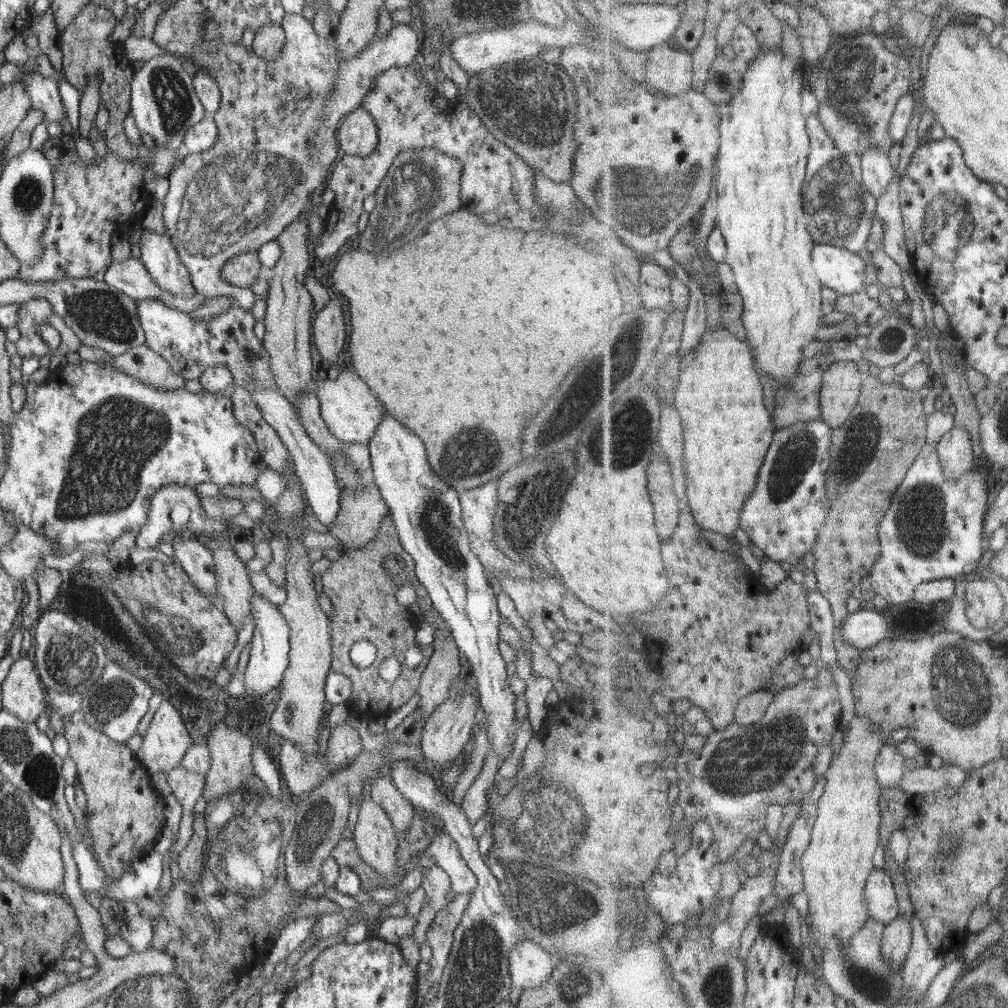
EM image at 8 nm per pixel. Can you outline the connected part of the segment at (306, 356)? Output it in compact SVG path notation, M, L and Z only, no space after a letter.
M319 191L302 210L302 214L284 228L282 234L276 236L276 240L282 247L282 254L278 258L273 270L274 276L270 281L268 297L266 298L266 314L264 319L265 335L263 337L264 350L270 354L270 372L276 380L278 392L294 404L312 389L312 355L310 355L310 329L311 320L314 317L312 294L308 288L304 288L304 279L309 274L310 264L315 264L312 257L310 242L309 218L313 214L326 218L329 206L320 199Z

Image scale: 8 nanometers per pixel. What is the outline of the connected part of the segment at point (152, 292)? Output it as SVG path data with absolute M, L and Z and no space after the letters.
M133 256L126 259L112 260L110 266L105 270L104 282L124 292L126 296L134 298L136 301L142 299L159 300L161 294L170 294L170 290L162 290L151 274L148 274L146 266L142 261Z

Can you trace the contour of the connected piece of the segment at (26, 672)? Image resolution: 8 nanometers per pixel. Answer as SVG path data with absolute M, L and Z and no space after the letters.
M22 657L12 663L10 673L1 683L1 692L3 709L8 710L10 714L20 718L26 724L36 722L48 704L46 689L41 684L32 657Z

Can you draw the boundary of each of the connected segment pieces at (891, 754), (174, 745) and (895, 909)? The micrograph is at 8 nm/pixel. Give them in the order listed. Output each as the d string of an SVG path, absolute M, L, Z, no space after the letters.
M896 745L884 746L876 762L876 771L883 786L900 787L904 776L908 773L908 760Z
M163 700L135 757L150 775L160 774L182 766L182 757L192 744L194 740L180 713L168 700Z
M876 870L869 881L866 897L874 919L889 925L904 915L894 878L887 870Z

